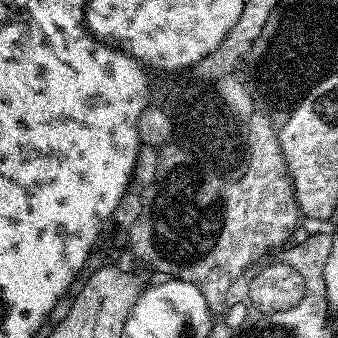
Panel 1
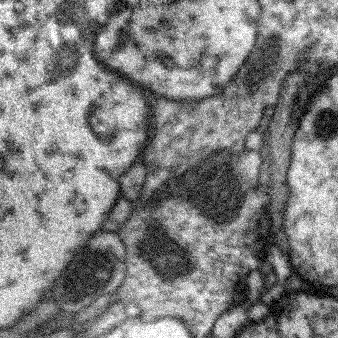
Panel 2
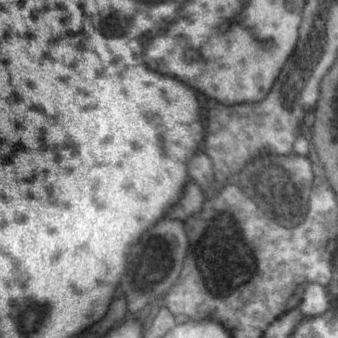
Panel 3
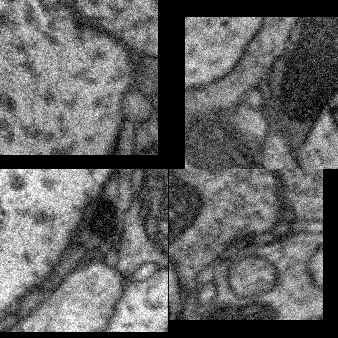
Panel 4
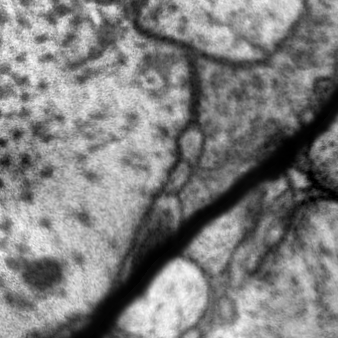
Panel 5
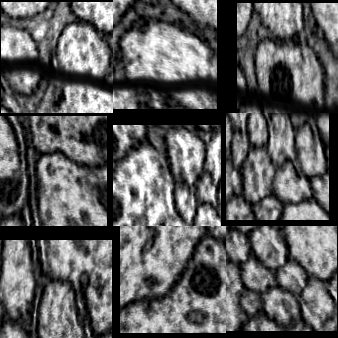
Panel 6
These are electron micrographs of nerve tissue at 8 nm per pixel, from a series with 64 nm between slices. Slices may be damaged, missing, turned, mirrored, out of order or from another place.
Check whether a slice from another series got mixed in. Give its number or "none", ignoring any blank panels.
6

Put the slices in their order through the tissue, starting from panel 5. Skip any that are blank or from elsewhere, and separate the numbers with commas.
5, 2, 3, 4, 1

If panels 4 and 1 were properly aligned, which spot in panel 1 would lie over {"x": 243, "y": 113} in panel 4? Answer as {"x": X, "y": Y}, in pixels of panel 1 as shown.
{"x": 234, "y": 94}

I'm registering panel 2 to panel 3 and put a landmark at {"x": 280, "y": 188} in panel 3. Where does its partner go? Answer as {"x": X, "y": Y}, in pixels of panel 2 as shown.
{"x": 217, "y": 183}

